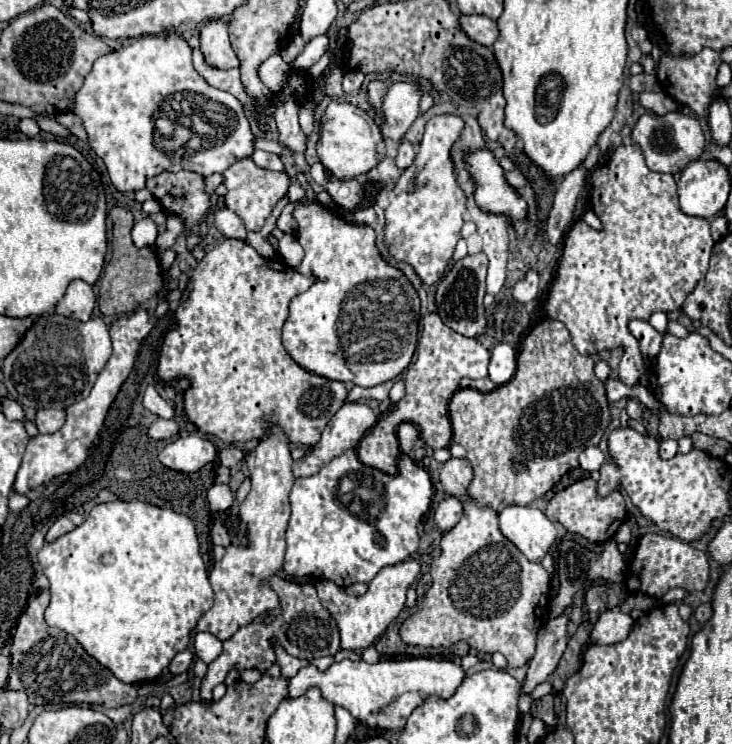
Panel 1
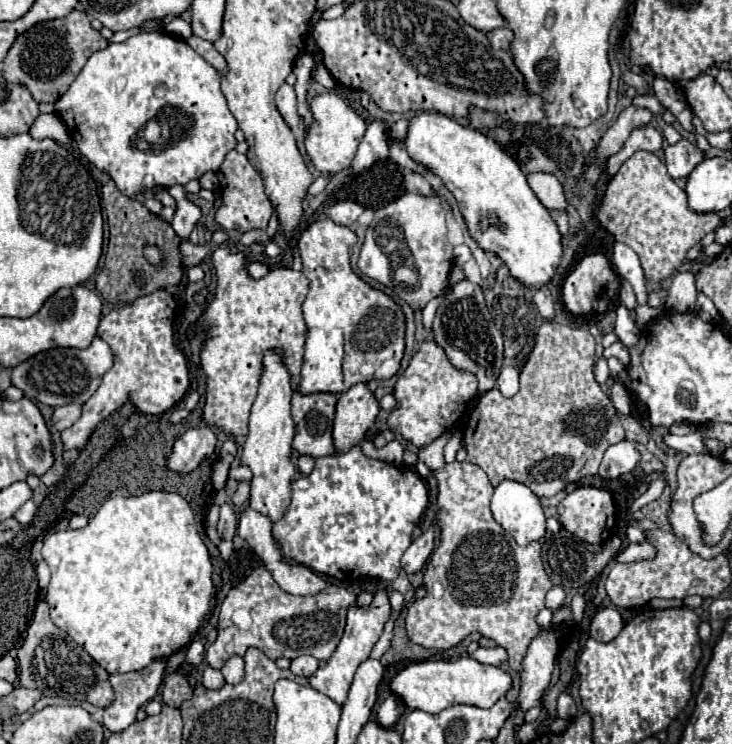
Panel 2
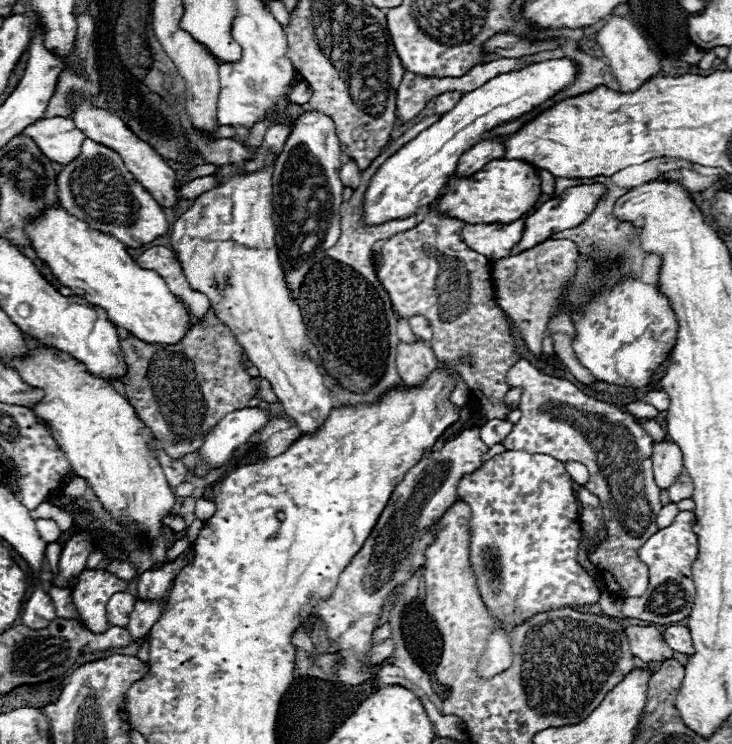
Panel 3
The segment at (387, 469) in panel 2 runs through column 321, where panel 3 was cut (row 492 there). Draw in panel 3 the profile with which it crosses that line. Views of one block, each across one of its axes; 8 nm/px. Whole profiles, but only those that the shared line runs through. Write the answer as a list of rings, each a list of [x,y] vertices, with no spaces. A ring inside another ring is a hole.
[[[506,450],[502,454],[492,456],[476,472],[464,476],[458,484],[458,498],[472,508],[472,568],[478,578],[482,598],[504,628],[522,624],[530,616],[548,608],[578,608],[578,604],[598,602],[600,592],[594,580],[588,572],[584,572],[584,568],[576,560],[582,534],[580,510],[572,488],[572,478],[566,472],[564,462],[548,454]]]

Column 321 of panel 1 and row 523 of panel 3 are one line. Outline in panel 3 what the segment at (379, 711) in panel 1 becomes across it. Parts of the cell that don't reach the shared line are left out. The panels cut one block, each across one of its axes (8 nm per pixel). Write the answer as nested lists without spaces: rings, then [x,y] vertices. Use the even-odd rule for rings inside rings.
[[[680,512],[670,526],[660,528],[644,542],[638,558],[642,558],[642,562],[648,566],[650,586],[644,596],[624,600],[622,612],[626,616],[654,624],[672,624],[688,618],[696,594],[692,580],[692,564],[698,556],[698,536],[692,532],[692,518],[692,512]]]

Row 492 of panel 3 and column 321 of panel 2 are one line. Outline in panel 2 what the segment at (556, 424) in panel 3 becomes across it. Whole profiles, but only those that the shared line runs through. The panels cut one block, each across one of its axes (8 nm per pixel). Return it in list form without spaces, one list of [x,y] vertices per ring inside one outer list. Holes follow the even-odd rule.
[[[260,566],[224,598],[218,620],[218,638],[206,648],[206,662],[220,670],[232,654],[244,656],[248,648],[262,650],[270,660],[292,660],[302,654],[328,660],[344,634],[346,610],[352,604],[356,604],[356,596],[338,586],[330,586],[316,596],[286,594],[274,582],[272,574]]]

